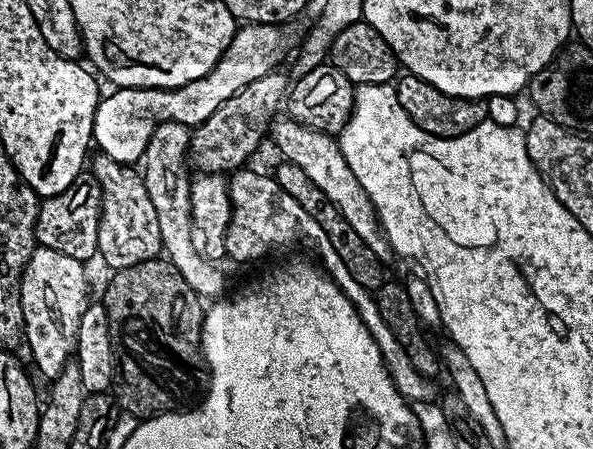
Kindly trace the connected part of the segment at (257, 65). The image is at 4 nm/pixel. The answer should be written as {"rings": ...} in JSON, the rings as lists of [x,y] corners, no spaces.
{"rings":[[[289,20],[287,23],[254,23],[243,24],[231,39],[230,45],[225,49],[222,57],[215,63],[214,69],[205,77],[200,77],[197,81],[187,82],[186,85],[175,88],[159,87],[122,87],[110,91],[110,95],[105,94],[95,111],[94,129],[92,130],[93,142],[95,146],[104,154],[120,163],[135,164],[139,162],[145,153],[146,145],[149,144],[150,135],[160,123],[168,120],[178,121],[188,128],[195,128],[196,125],[204,123],[215,109],[224,101],[228,101],[234,93],[241,91],[246,85],[252,84],[260,77],[269,75],[271,71],[279,68],[280,61],[286,53],[292,50],[304,38],[306,27],[300,23],[301,20]]]}

